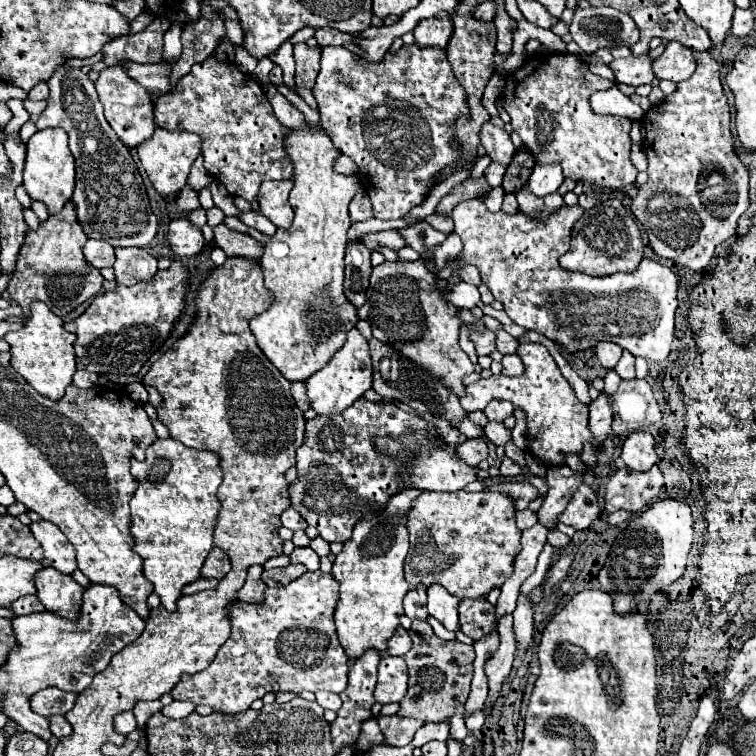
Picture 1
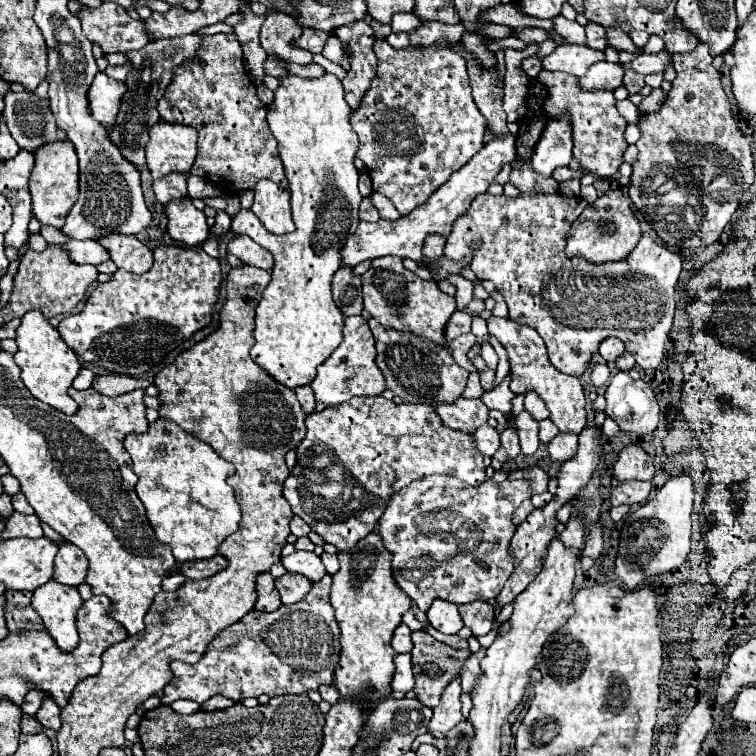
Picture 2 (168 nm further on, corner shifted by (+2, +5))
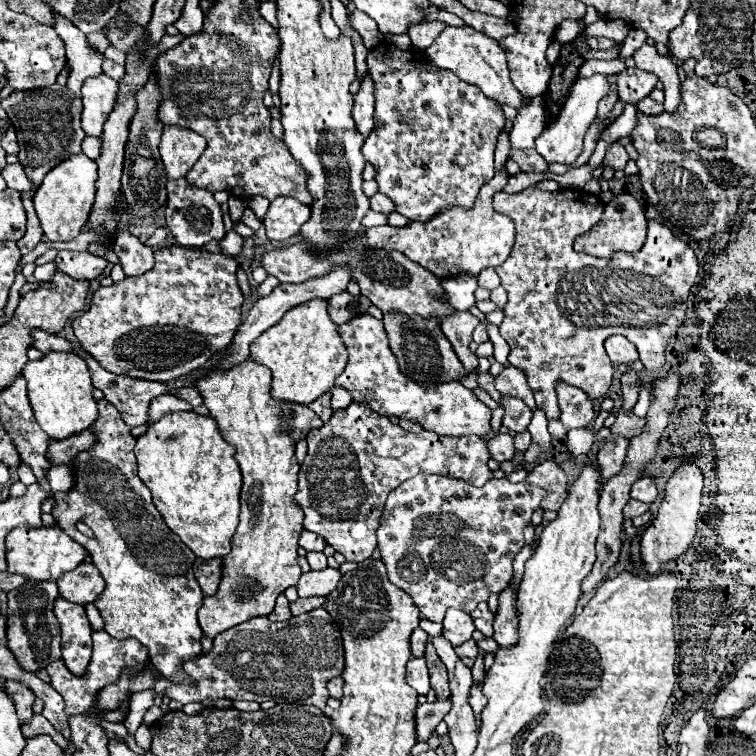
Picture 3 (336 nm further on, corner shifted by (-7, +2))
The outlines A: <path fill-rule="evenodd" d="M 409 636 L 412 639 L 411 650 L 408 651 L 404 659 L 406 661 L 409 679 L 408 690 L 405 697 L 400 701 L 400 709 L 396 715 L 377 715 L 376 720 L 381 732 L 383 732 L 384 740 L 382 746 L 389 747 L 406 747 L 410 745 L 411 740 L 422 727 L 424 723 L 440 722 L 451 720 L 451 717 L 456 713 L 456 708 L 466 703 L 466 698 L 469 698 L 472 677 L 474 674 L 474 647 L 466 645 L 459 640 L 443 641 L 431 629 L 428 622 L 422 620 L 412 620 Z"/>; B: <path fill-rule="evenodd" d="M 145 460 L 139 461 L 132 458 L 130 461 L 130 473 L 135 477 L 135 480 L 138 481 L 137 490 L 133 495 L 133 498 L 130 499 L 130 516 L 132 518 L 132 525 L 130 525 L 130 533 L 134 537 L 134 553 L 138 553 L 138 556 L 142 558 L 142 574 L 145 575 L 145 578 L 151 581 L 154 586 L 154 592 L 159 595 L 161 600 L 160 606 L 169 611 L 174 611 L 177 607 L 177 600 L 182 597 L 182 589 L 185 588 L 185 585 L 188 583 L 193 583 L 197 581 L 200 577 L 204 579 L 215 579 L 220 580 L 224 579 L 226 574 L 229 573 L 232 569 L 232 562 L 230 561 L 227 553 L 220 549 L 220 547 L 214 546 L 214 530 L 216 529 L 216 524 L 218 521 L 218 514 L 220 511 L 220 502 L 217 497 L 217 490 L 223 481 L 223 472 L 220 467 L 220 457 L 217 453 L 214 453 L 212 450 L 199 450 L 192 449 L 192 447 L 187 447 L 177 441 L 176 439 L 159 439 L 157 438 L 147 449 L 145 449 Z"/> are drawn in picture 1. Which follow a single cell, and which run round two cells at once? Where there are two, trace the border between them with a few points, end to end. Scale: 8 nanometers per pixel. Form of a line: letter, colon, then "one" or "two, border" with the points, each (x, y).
A: two, border (398, 715), (417, 718), (424, 722)
B: two, border (214, 546), (200, 568), (202, 576)

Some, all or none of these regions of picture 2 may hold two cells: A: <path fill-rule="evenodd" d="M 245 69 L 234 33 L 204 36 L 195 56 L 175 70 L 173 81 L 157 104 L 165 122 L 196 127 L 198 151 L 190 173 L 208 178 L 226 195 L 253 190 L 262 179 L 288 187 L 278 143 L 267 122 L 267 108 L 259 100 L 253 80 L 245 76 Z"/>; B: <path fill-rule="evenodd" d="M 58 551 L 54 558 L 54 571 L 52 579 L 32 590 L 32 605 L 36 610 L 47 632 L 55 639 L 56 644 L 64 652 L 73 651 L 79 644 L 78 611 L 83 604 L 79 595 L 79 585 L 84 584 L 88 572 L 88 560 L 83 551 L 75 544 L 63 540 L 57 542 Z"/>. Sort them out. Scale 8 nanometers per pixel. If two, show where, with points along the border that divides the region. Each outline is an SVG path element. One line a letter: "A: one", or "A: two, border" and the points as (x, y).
A: one
B: two, border (52, 579), (65, 583), (77, 587)

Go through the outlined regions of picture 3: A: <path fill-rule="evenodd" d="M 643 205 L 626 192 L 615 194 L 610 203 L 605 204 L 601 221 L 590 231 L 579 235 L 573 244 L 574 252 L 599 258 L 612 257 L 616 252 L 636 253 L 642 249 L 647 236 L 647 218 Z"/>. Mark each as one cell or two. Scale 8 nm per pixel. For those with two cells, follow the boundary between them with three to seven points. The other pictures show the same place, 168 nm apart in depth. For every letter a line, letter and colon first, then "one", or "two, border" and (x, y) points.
A: one

